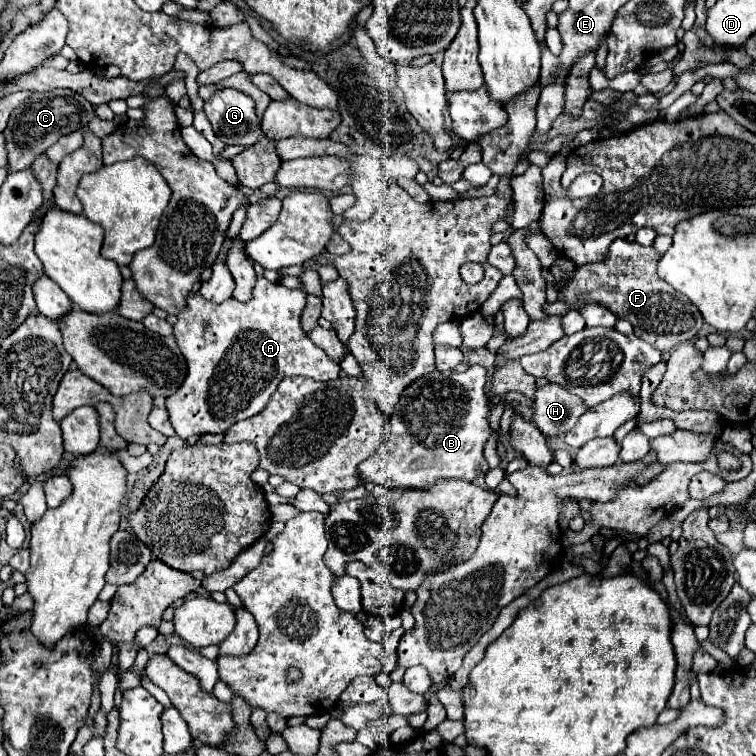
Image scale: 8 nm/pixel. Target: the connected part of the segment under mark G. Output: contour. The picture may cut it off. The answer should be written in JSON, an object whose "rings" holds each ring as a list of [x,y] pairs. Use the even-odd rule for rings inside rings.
{"rings":[[[237,89],[217,91],[205,101],[203,111],[225,145],[253,145],[259,141],[255,101],[249,95]]]}

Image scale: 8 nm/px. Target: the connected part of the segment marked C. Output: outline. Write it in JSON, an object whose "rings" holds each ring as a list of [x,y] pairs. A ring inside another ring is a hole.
{"rings":[[[53,89],[47,93],[37,93],[37,91],[31,93],[31,97],[13,111],[7,129],[3,131],[7,137],[11,171],[21,171],[31,167],[31,163],[41,153],[45,153],[59,137],[73,133],[79,127],[87,127],[93,117],[95,117],[93,105],[83,95],[77,95],[75,91]]]}

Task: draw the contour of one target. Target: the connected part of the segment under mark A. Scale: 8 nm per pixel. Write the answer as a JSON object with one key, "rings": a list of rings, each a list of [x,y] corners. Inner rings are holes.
{"rings":[[[257,277],[253,299],[249,303],[239,303],[233,297],[223,303],[211,303],[201,293],[189,297],[189,307],[177,315],[177,323],[173,327],[177,345],[187,359],[187,377],[179,391],[173,397],[167,397],[169,419],[181,439],[189,439],[199,433],[225,433],[233,423],[257,415],[265,409],[267,401],[285,377],[301,375],[315,381],[331,381],[339,377],[341,367],[301,331],[303,309],[303,291],[287,289],[281,283],[269,283],[263,277]]]}

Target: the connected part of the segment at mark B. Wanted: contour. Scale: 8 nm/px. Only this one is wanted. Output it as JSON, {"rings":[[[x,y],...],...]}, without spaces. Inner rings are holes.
{"rings":[[[477,365],[477,373],[475,371],[465,371],[465,373],[439,373],[439,371],[433,371],[433,373],[429,373],[429,375],[425,375],[425,377],[421,377],[421,379],[417,379],[415,383],[411,383],[405,391],[403,391],[403,395],[401,395],[401,399],[399,399],[399,403],[397,403],[397,407],[395,407],[395,413],[393,413],[393,417],[389,419],[389,437],[387,437],[387,441],[369,457],[369,459],[365,459],[363,463],[361,463],[361,467],[359,467],[359,471],[361,471],[361,479],[367,483],[367,481],[371,481],[371,483],[377,483],[377,485],[381,485],[381,487],[385,487],[385,489],[429,489],[429,487],[433,487],[439,479],[461,479],[461,481],[473,481],[475,477],[479,477],[479,475],[485,475],[487,471],[489,471],[489,465],[487,465],[487,461],[485,461],[485,457],[483,457],[483,445],[485,445],[485,441],[489,439],[489,435],[491,435],[491,429],[489,429],[489,423],[487,423],[487,415],[489,415],[489,401],[487,401],[487,395],[485,395],[485,367],[481,367],[481,365]]]}

